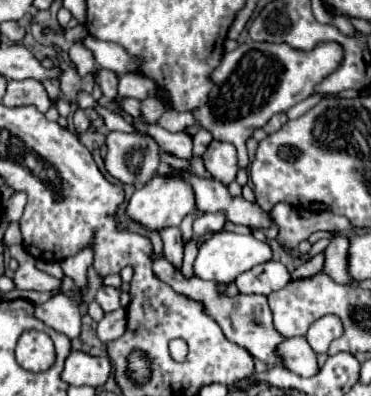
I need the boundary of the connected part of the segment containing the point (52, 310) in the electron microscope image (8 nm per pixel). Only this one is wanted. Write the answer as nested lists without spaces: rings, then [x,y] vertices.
[[[63,293],[53,295],[47,303],[35,305],[35,317],[53,327],[55,331],[67,335],[69,339],[79,337],[81,333],[81,313],[75,303]]]

